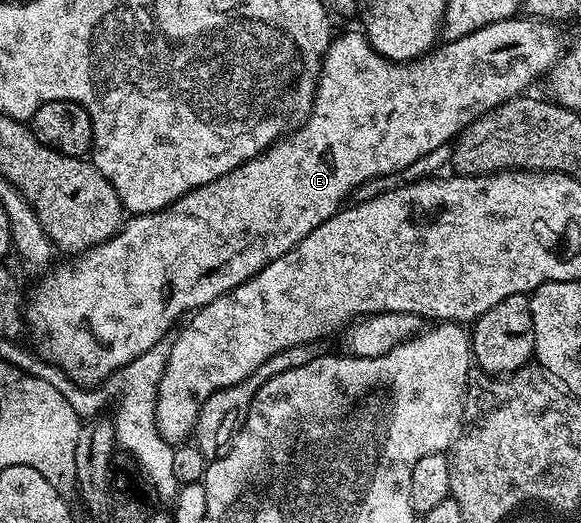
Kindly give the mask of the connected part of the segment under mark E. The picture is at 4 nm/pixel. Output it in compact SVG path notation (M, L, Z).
M511 18L492 22L459 40L446 40L441 46L427 52L425 56L405 62L389 60L381 56L361 31L346 32L343 36L335 35L331 39L330 49L322 60L322 68L318 71L318 85L314 95L314 105L310 107L310 115L297 128L275 140L265 152L244 162L236 170L184 194L167 208L161 208L159 212L131 215L123 223L121 232L108 238L100 246L77 253L71 259L74 260L71 264L62 264L59 268L51 267L45 273L47 276L31 292L28 292L28 299L24 304L24 324L25 327L30 327L30 336L34 339L40 354L38 356L43 361L62 368L76 385L98 386L109 381L118 369L132 362L137 356L144 355L146 350L156 346L158 340L166 338L170 332L169 328L178 319L181 321L187 314L193 314L205 304L210 304L216 298L228 294L233 288L250 280L260 270L264 270L264 266L268 266L276 258L288 254L288 250L292 250L300 241L308 238L308 234L312 234L316 226L320 226L340 211L347 203L346 195L353 188L368 183L373 176L390 176L393 172L402 172L405 168L412 167L417 160L432 155L437 148L444 147L446 143L449 145L472 121L483 116L488 110L523 95L529 89L526 88L529 84L536 83L541 76L543 79L549 73L564 51L562 36L554 28L557 27L553 23L533 18Z

